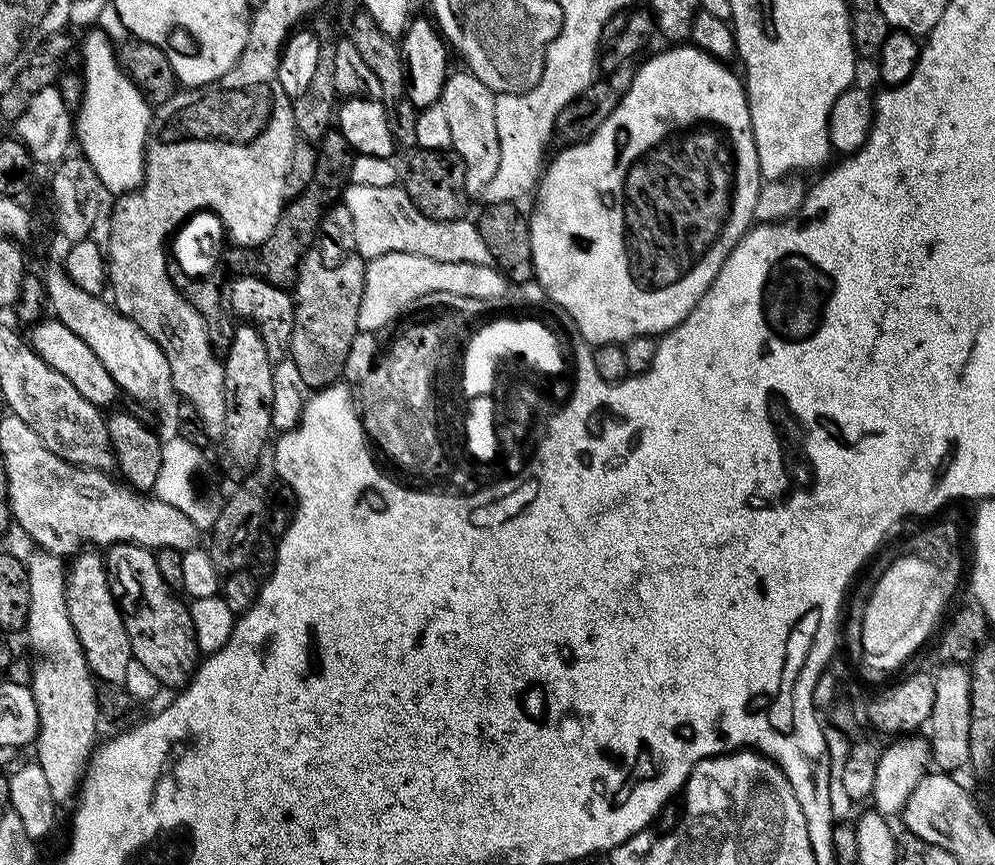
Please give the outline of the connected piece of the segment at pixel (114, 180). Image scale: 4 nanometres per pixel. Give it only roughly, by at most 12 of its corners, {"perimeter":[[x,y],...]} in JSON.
{"perimeter":[[89,31],[74,140],[109,193],[144,182],[153,109]]}

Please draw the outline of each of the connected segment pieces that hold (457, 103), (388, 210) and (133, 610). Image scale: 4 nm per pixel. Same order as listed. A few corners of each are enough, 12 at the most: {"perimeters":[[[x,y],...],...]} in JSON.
{"perimeters":[[[453,71],[446,106],[451,151],[466,190],[483,193],[498,170],[496,96]],[[349,183],[365,261],[405,252],[492,264],[471,219],[431,220],[396,184]],[[155,551],[106,552],[132,659],[183,689],[202,653]]]}

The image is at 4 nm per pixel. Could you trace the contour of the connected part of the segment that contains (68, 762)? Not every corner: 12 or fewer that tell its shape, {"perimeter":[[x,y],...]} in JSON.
{"perimeter":[[27,561],[35,763],[71,801],[98,744],[97,681],[66,564]]}

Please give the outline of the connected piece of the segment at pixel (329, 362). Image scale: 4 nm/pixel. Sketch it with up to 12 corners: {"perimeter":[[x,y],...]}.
{"perimeter":[[301,256],[288,352],[310,390],[343,377],[366,264]]}

